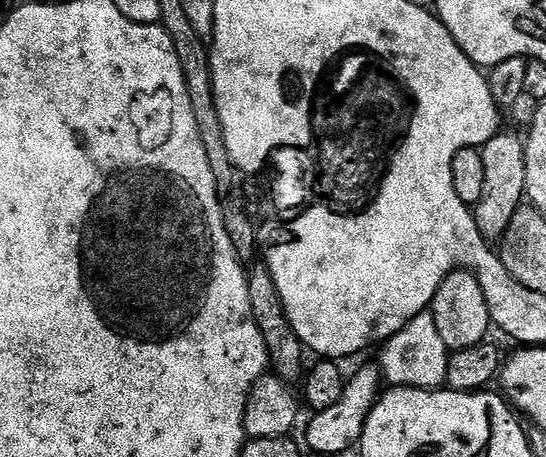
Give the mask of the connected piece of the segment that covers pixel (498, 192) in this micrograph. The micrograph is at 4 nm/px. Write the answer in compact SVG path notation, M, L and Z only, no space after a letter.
M501 130L483 144L481 151L485 158L485 191L481 194L481 202L473 205L473 211L477 230L481 230L488 242L499 242L505 230L509 230L513 214L517 214L525 200L525 140L520 133L518 136L515 132Z

